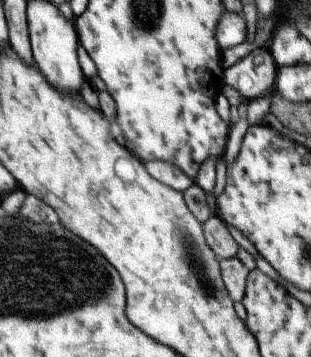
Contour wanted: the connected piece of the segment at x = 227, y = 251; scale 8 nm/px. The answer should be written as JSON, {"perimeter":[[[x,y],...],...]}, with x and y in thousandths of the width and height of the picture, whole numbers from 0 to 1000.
{"perimeter":[[[701,602],[675,605],[650,630],[659,672],[704,728],[759,720],[768,686],[714,611]]]}

